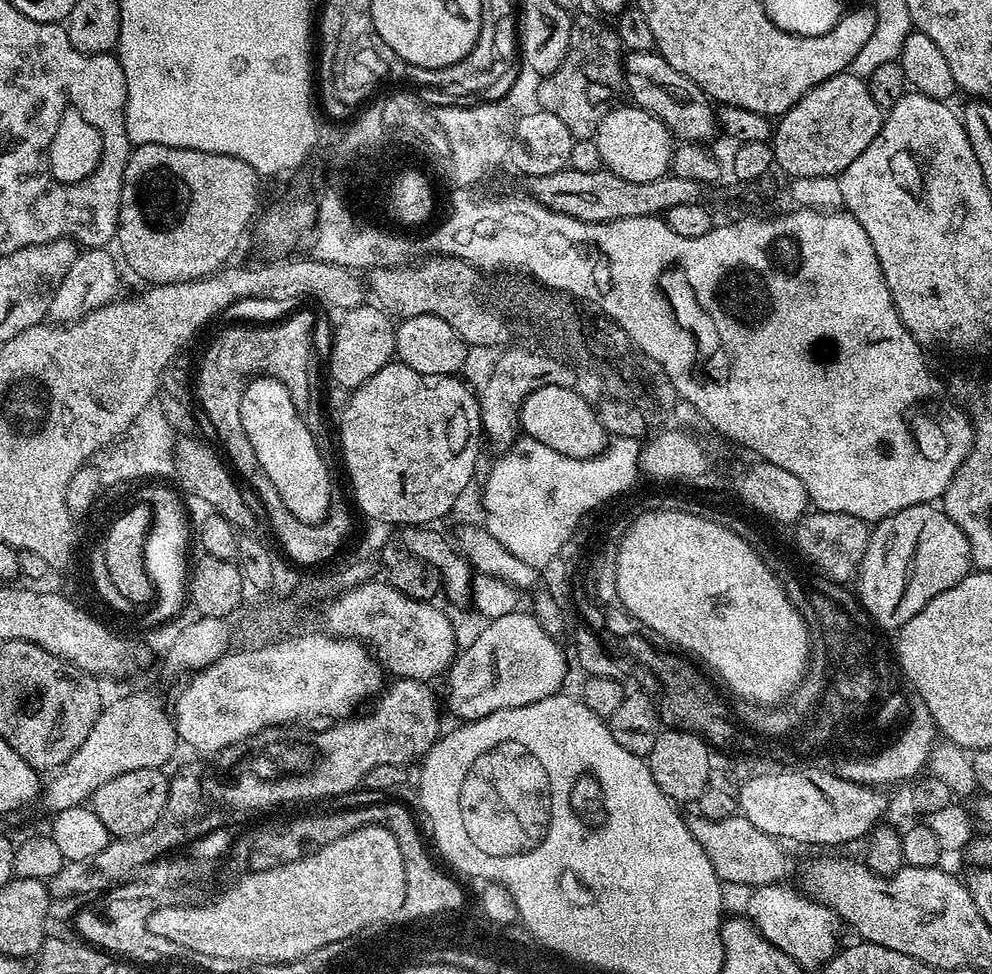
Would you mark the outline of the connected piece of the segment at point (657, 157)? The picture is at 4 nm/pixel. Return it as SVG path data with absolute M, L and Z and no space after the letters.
M617 106L602 118L594 137L604 168L631 182L653 182L669 175L674 137L668 127L645 108Z

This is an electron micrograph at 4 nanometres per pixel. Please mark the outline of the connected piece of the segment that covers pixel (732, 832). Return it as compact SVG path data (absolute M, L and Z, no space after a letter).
M699 814L693 816L693 820L687 821L688 829L698 846L702 846L706 858L710 858L717 878L725 885L749 884L749 889L755 890L767 884L787 881L792 872L792 856L777 837L758 830L758 826L754 826L754 822L747 820L743 814L725 820L711 820Z

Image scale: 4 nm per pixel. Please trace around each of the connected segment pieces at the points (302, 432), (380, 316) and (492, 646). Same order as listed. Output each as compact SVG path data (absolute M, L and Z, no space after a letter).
M269 376L249 379L240 403L242 426L258 462L266 474L271 491L278 493L286 510L302 522L320 524L330 515L332 480L324 465L325 453L318 450L306 422L298 414L286 386Z
M362 302L340 316L340 325L332 336L332 353L328 356L328 372L340 388L355 390L365 384L378 370L393 363L396 356L396 324L383 308Z
M517 610L497 620L488 620L485 628L472 640L468 649L461 651L446 673L448 679L448 708L457 716L457 721L467 722L486 718L492 712L507 708L521 708L557 695L568 676L568 660L560 649L561 641L551 636L539 625L532 614Z

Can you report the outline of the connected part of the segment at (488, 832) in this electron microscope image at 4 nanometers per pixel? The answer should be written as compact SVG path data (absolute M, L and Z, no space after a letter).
M510 738L478 752L460 782L458 814L464 836L468 836L470 846L478 848L482 854L508 856L530 848L550 818L550 800L542 762L536 762L526 754L520 740Z

